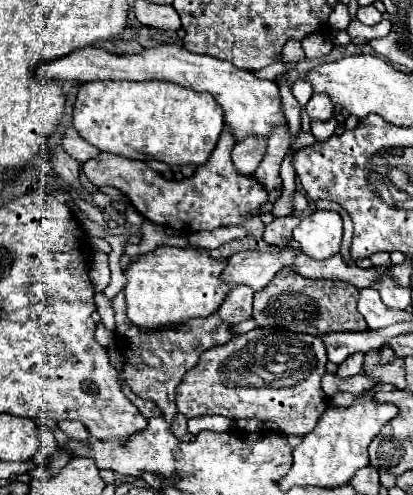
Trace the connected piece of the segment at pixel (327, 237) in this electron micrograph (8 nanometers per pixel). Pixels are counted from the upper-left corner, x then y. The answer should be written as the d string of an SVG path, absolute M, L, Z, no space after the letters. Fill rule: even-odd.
M316 210L302 218L302 222L294 228L292 238L300 244L300 250L306 256L324 260L340 252L342 218L338 212Z

